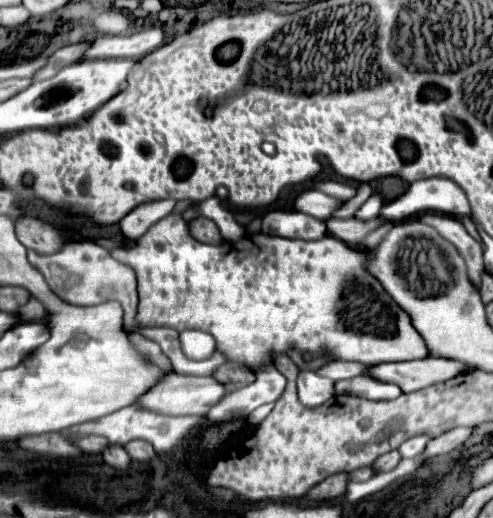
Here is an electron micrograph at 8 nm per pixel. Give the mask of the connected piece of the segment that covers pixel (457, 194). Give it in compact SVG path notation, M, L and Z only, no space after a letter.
M444 177L414 181L414 183L410 183L410 187L406 189L404 195L386 203L380 209L380 217L384 217L386 223L400 223L404 219L418 217L420 213L448 213L452 217L468 217L468 219L472 217L472 211L470 211L470 205L468 205L468 199L466 199L464 191L454 181L444 179Z

